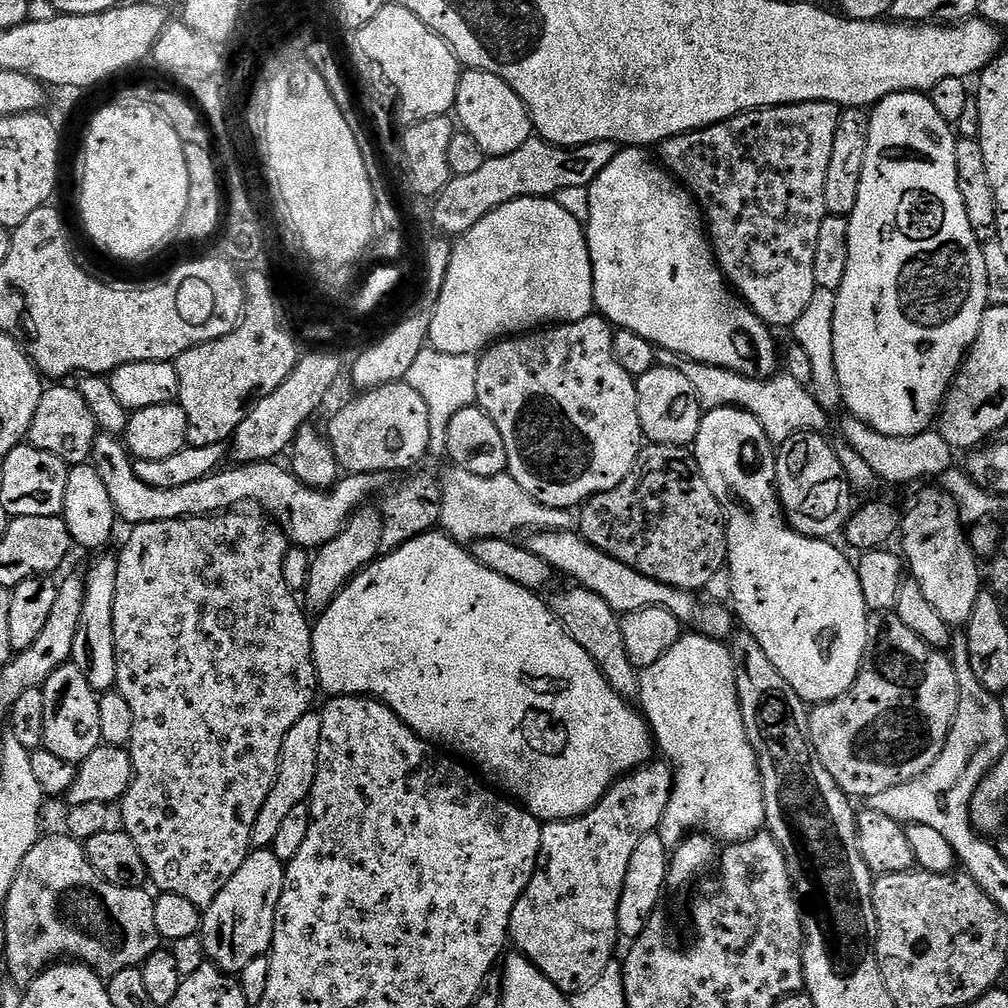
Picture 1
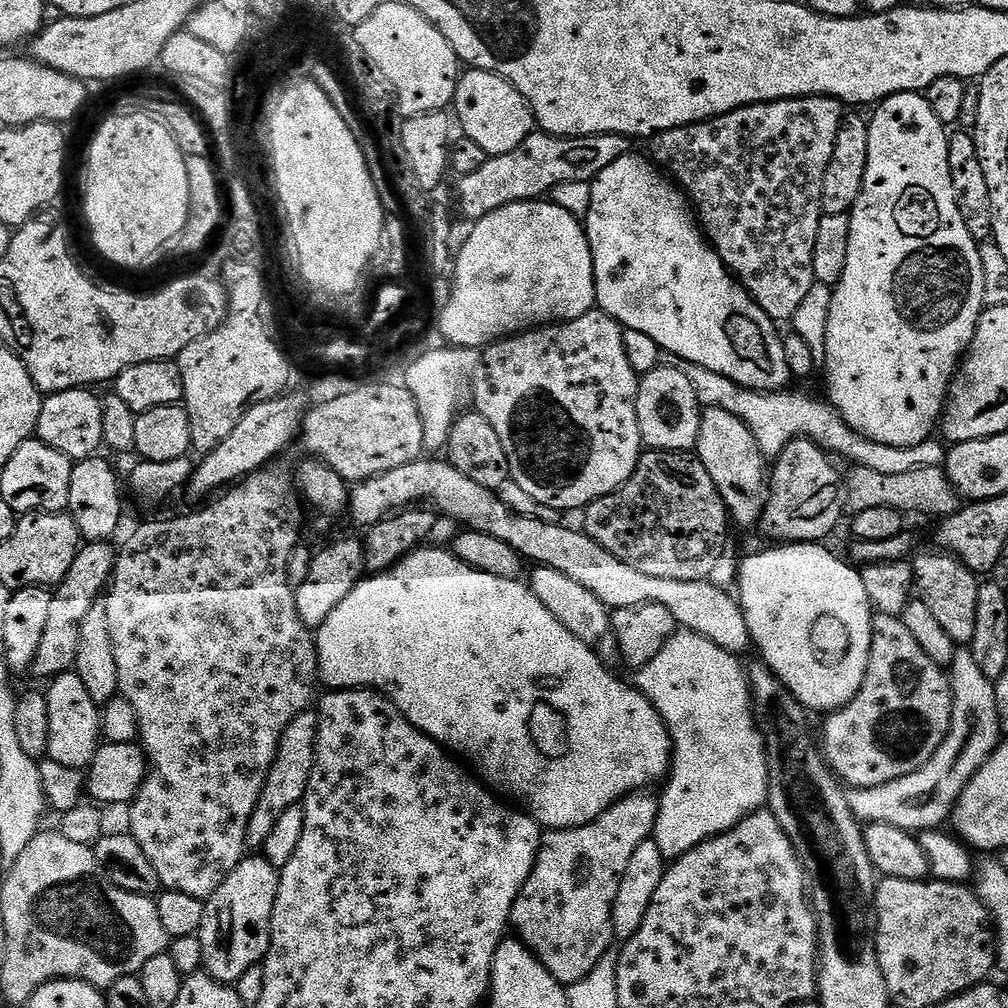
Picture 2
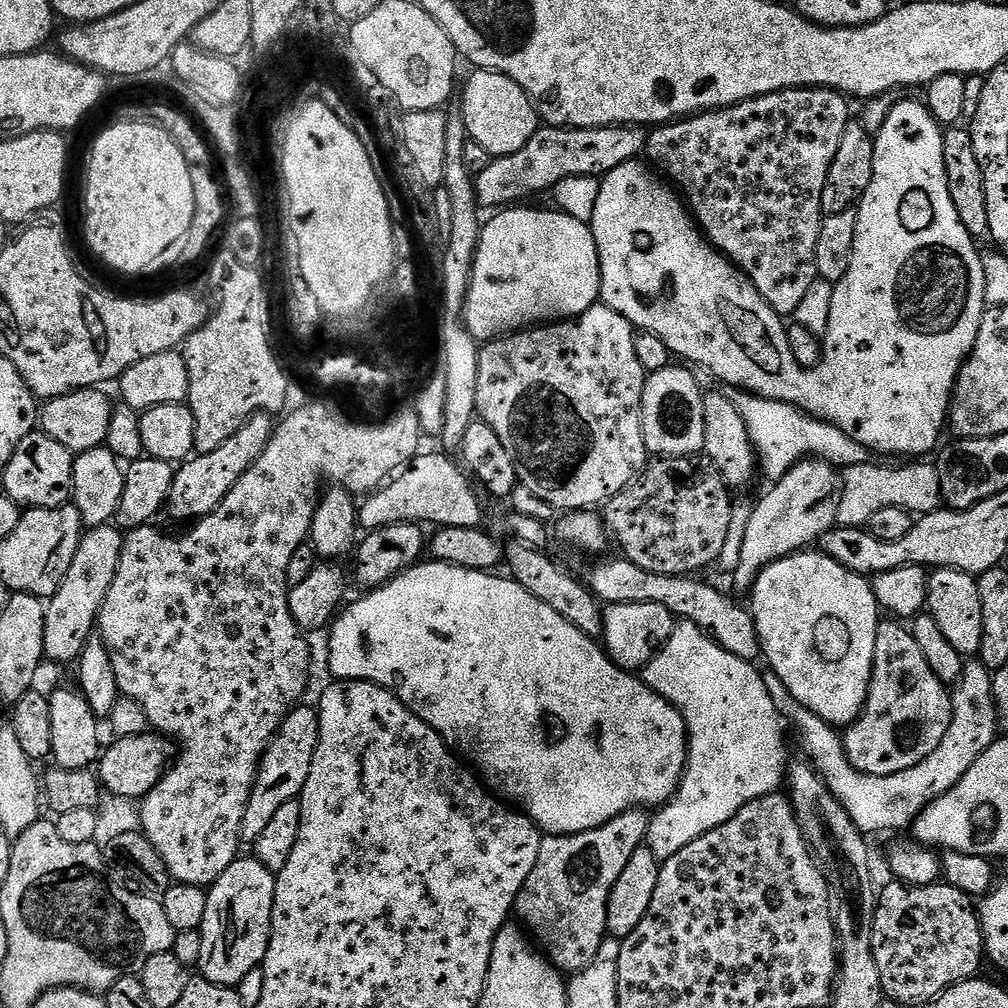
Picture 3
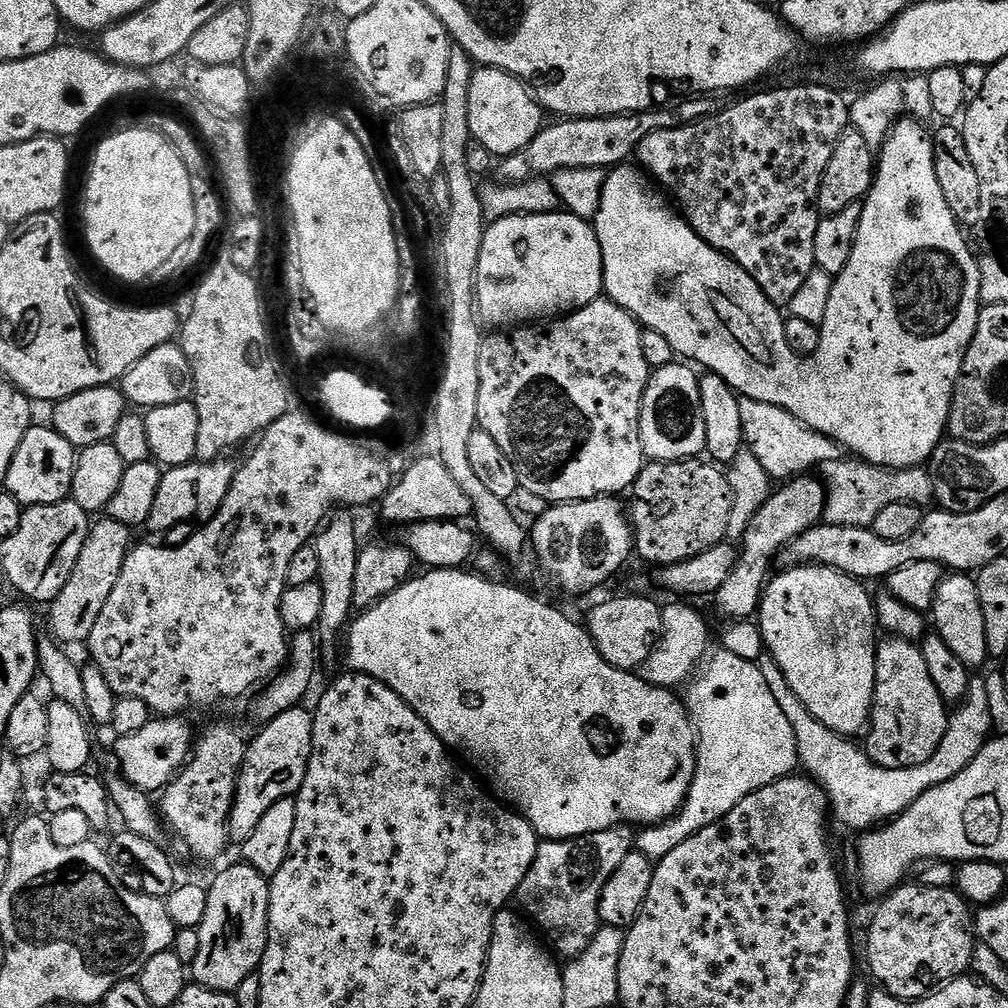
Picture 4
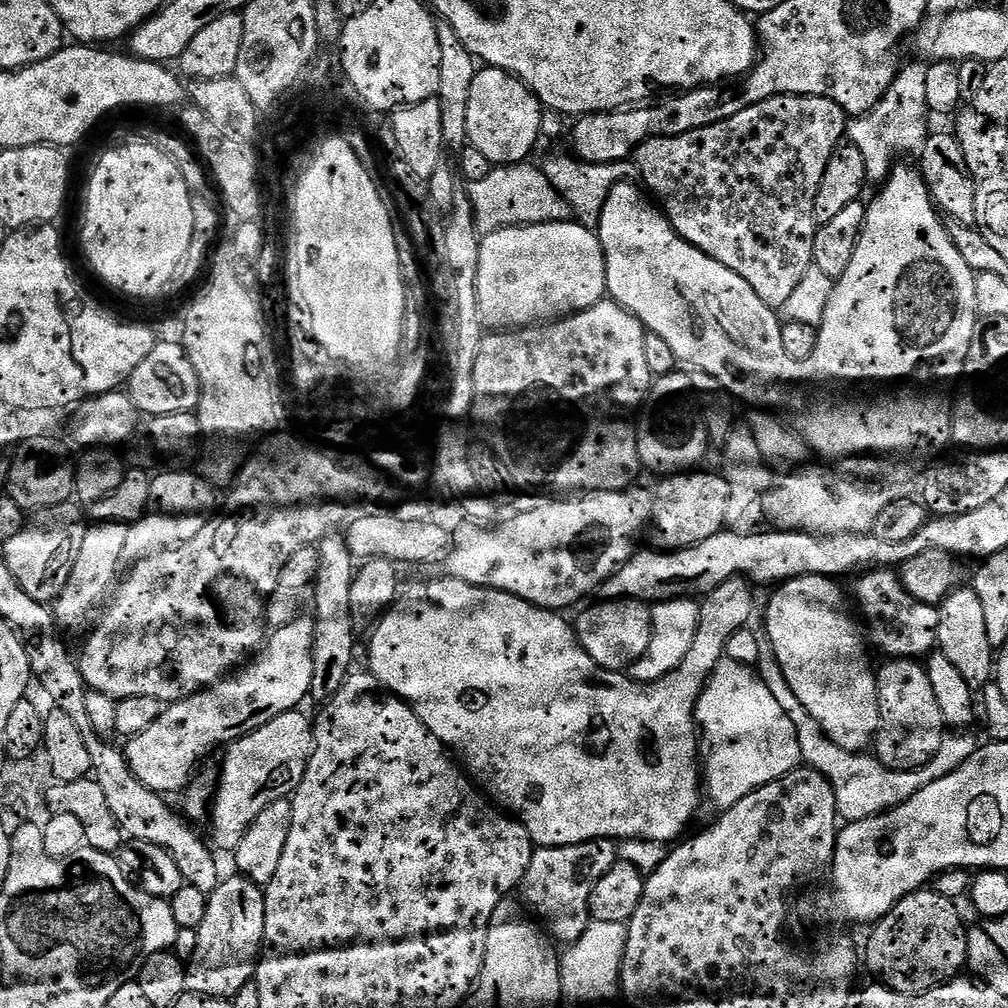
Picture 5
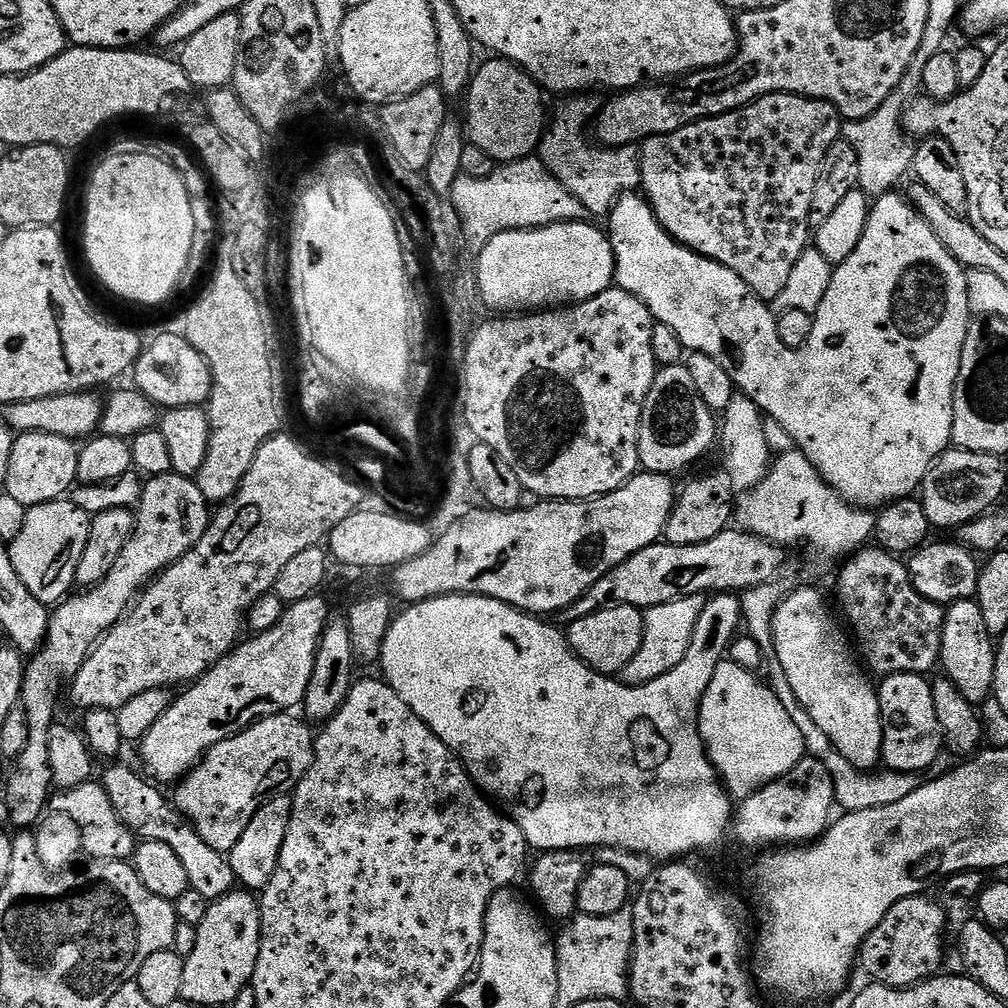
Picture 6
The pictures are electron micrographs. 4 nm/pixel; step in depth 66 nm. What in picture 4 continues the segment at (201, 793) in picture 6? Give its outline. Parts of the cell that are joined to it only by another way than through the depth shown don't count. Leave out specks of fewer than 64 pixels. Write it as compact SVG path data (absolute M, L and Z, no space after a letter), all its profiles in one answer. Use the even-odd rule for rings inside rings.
M297 706L278 714L268 724L259 729L256 737L251 737L244 754L244 764L236 779L236 797L232 803L232 817L228 819L228 835L231 843L242 846L250 834L258 827L258 822L266 815L266 810L274 802L295 797L306 778L306 770L312 753L312 712Z

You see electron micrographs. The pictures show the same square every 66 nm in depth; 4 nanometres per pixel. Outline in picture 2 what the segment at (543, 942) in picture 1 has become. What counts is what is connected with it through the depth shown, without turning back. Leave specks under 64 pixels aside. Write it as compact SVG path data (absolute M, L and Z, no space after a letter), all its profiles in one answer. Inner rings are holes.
M641 790L623 796L597 820L580 828L543 833L540 853L514 902L510 924L518 939L560 984L582 982L613 947L612 907L622 874L626 874L634 850L656 830L660 802L650 793Z

